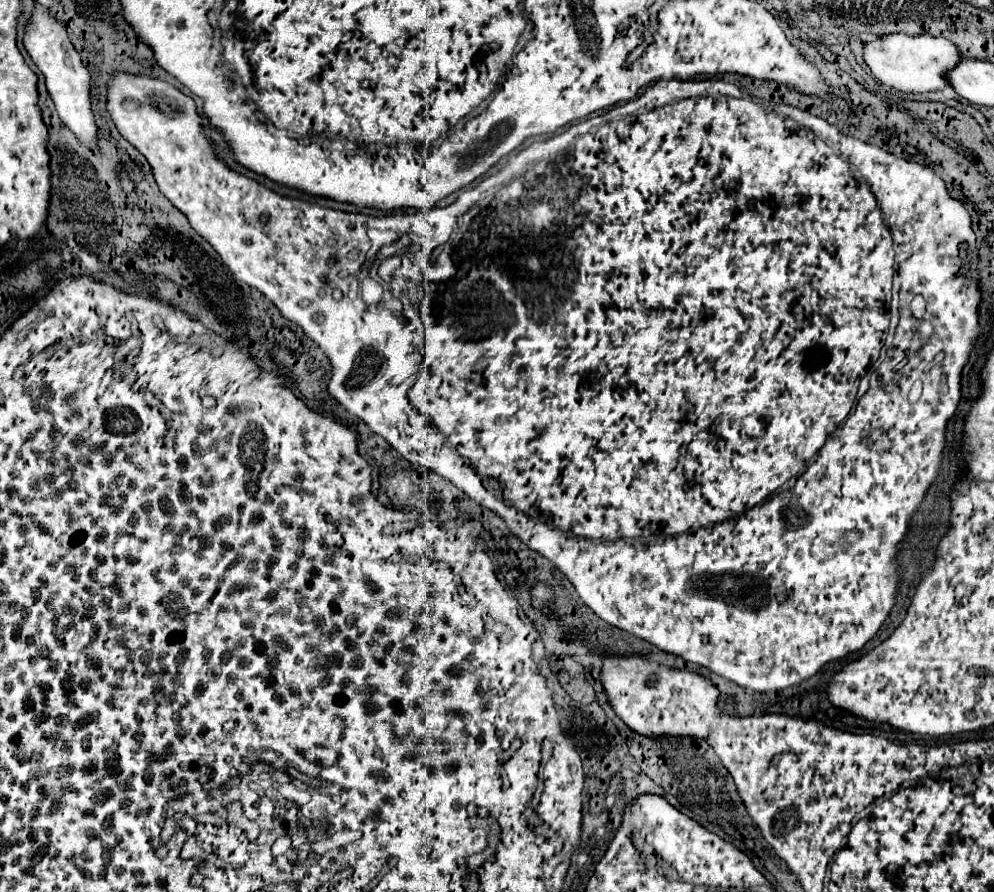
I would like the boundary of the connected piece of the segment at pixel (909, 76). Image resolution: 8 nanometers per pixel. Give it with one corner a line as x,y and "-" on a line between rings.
896,31
880,35
876,37
876,41
864,43
864,61
872,69
872,75
880,79
884,85
904,93
928,93
950,87
944,75
960,61
960,53
944,37
932,37
926,33
906,35

